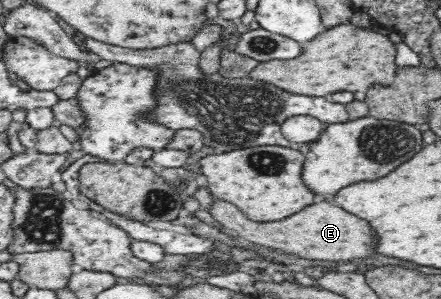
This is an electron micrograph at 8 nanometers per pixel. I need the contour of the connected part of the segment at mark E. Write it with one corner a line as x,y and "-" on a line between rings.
214,200
209,213
223,226
225,231
238,239
250,240
253,244
268,246
272,249
286,250
287,254
295,254
308,260
362,262
364,258
370,256
370,252
376,250
376,244
378,244
378,238
366,220
348,214
346,210
342,210
330,202
312,204
306,210
300,210
280,222
252,221
244,216
240,209
220,200

